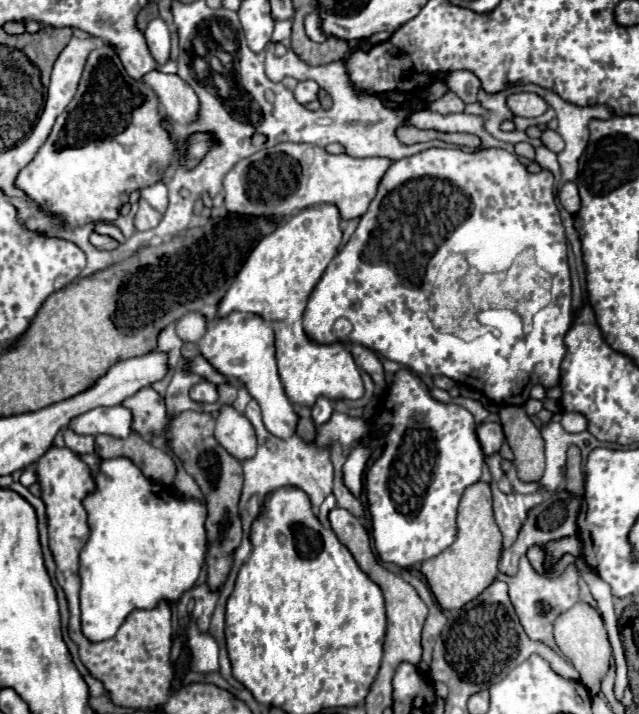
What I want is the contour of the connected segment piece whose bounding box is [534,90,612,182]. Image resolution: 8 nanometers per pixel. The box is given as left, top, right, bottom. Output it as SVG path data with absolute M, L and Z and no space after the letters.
M548 90L534 92L534 94L542 96L546 100L546 104L550 108L554 108L554 112L556 112L560 136L566 142L566 148L558 154L558 162L562 168L562 180L572 182L578 177L578 161L588 144L588 122L592 118L606 120L612 116L612 110L604 104L580 108L580 106L564 102L560 96L556 96L554 92L548 92Z

